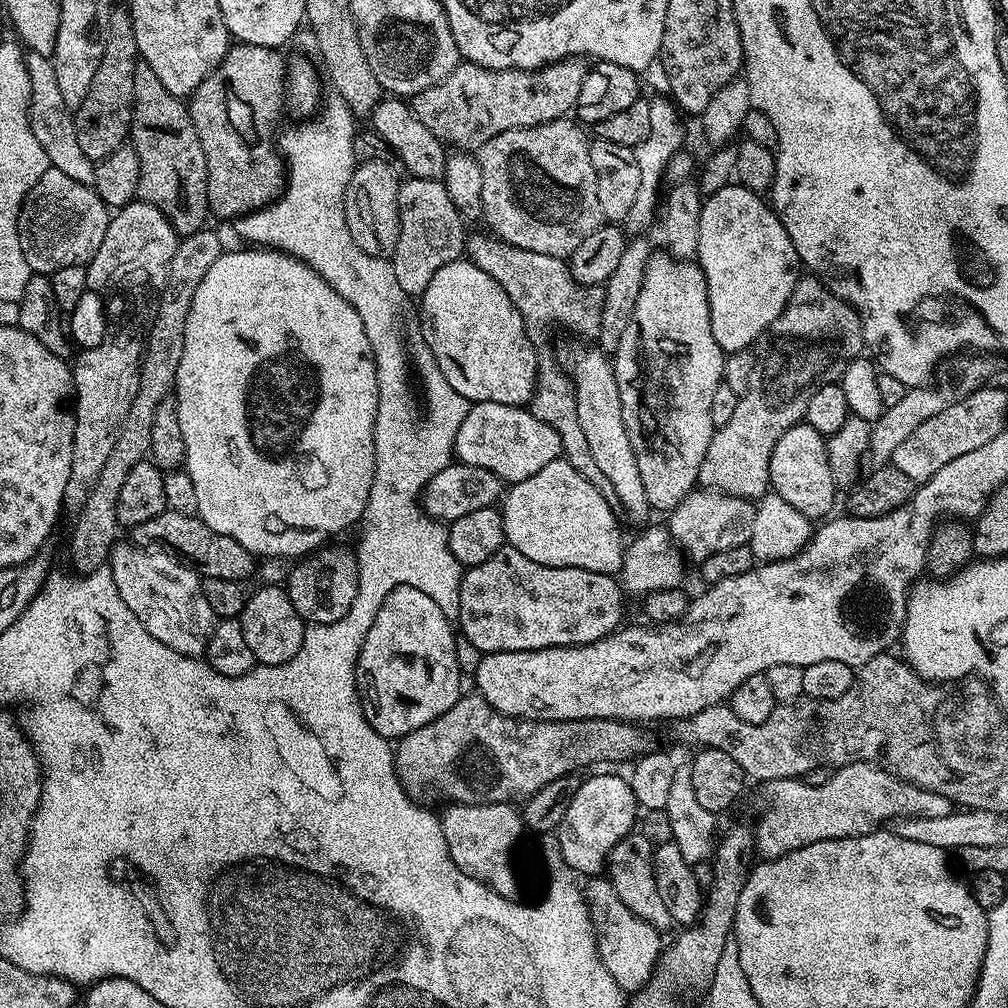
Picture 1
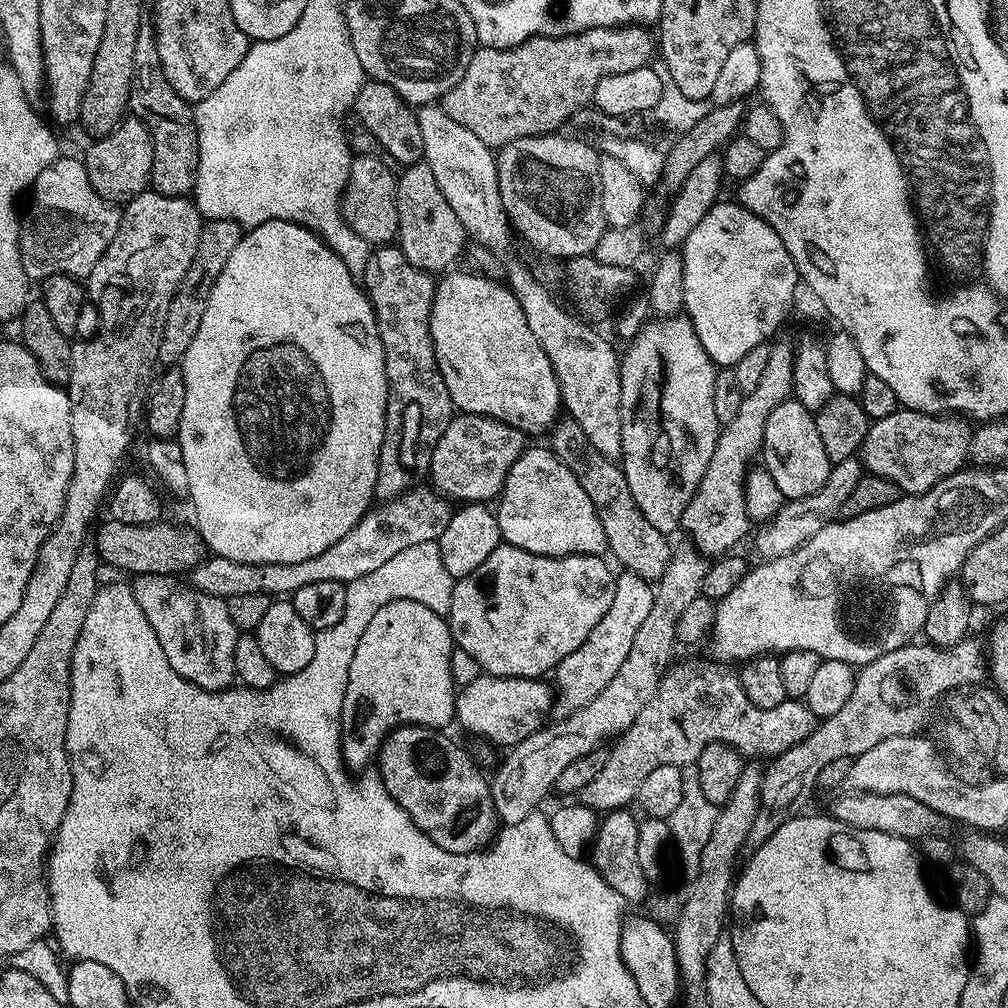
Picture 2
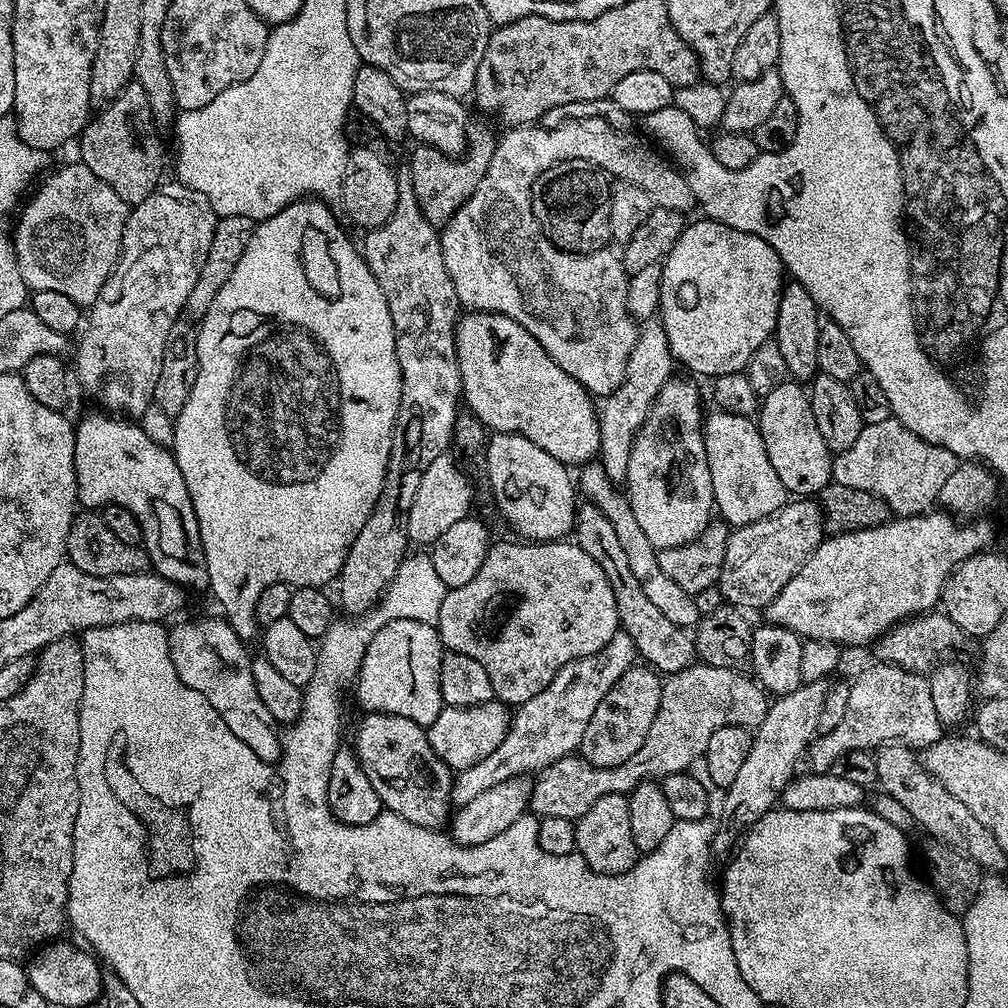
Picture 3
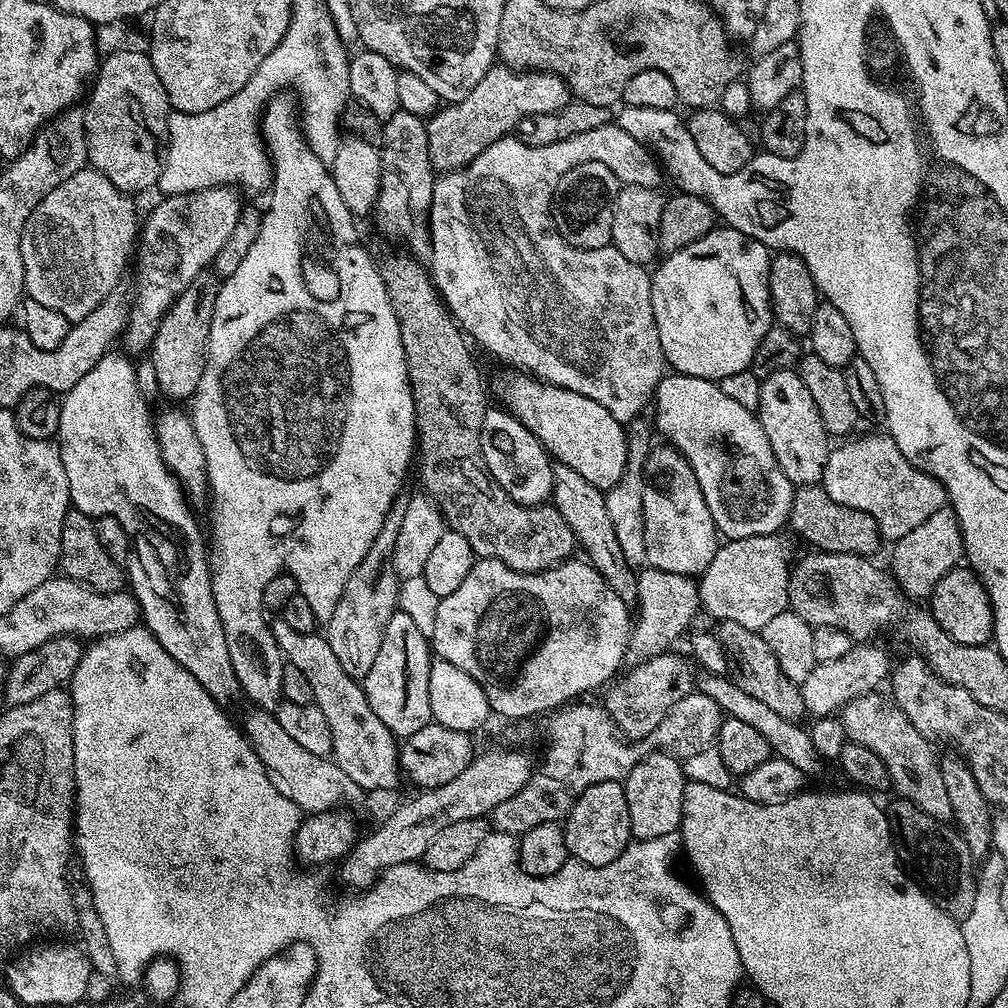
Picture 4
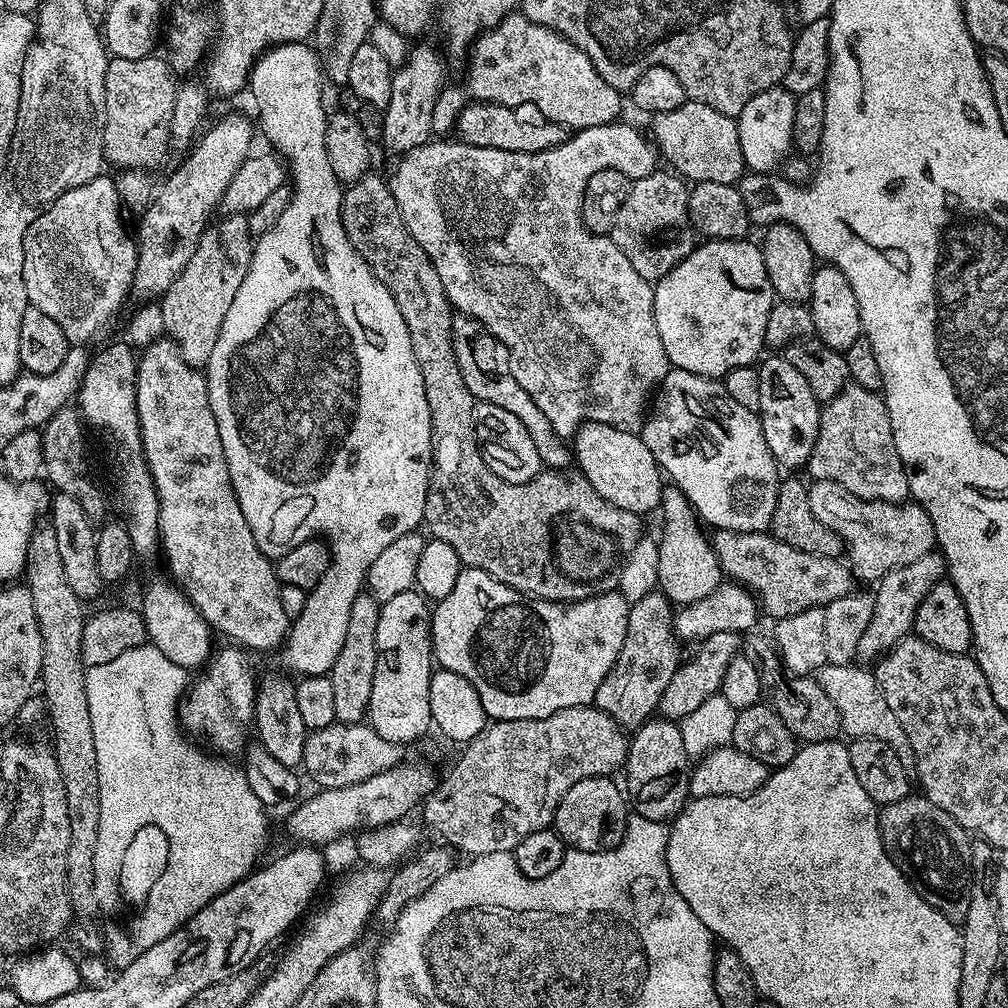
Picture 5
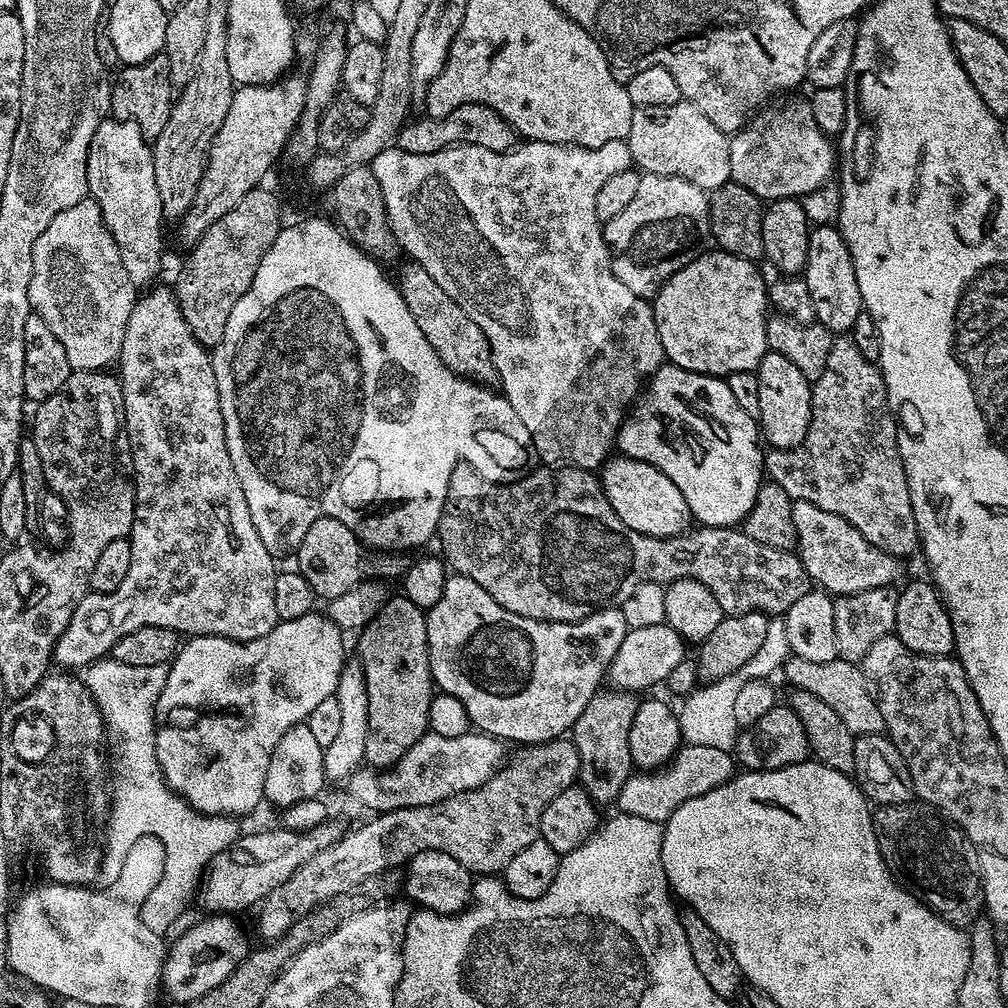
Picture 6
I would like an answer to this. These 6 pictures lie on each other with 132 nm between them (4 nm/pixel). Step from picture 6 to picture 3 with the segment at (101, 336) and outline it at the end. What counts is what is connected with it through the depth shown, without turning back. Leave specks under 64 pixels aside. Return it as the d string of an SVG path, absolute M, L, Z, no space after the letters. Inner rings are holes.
M75 163L58 169L40 193L23 205L24 213L14 224L14 247L18 270L29 290L58 290L70 302L91 306L120 263L130 206L94 170Z

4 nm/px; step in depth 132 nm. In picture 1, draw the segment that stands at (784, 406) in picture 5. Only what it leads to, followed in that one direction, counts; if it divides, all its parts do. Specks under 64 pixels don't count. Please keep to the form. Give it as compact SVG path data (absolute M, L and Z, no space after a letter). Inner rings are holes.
M806 422L787 428L782 438L778 438L778 446L774 446L774 454L770 454L768 482L771 491L786 498L786 502L790 502L790 506L794 506L798 514L807 516L809 521L816 522L827 517L831 513L828 511L836 504L838 489L834 482L834 474L830 474L825 437L820 436L818 430L814 430L814 426Z

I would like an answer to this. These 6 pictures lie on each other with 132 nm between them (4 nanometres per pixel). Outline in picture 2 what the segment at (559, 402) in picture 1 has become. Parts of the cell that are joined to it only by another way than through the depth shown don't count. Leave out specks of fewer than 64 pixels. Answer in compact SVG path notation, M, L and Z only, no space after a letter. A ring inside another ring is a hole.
M557 419L551 429L551 436L552 453L563 462L566 470L570 470L570 474L574 474L574 478L578 478L582 490L586 490L590 502L594 504L598 522L602 522L602 534L606 534L607 551L612 552L611 559L616 559L621 564L621 569L638 574L643 580L659 581L670 562L673 549L668 548L669 537L654 530L654 526L650 526L646 519L646 514L638 510L638 502L634 502L634 494L630 494L623 467L617 461L598 454L598 450L594 450L590 438L586 438L582 426L578 426L576 420Z

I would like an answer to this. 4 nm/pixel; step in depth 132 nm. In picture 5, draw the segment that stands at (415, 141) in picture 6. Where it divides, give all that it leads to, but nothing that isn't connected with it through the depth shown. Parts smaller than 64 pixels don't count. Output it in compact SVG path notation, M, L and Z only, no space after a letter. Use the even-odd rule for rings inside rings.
M469 102L458 114L455 135L470 146L482 146L494 150L510 150L522 154L534 154L542 150L554 150L568 140L570 132L563 124L550 122L542 110L533 104L519 104L511 108L491 102Z

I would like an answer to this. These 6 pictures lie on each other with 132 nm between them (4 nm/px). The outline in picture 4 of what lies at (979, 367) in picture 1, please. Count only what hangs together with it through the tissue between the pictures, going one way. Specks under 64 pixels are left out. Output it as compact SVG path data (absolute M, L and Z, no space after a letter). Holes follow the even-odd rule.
M784 534L771 536L751 536L728 540L717 547L714 558L710 558L710 566L698 577L700 589L700 606L710 614L714 614L716 621L738 622L738 626L763 630L766 622L770 622L783 612L789 611L788 606L788 578L790 565L793 563L792 548Z

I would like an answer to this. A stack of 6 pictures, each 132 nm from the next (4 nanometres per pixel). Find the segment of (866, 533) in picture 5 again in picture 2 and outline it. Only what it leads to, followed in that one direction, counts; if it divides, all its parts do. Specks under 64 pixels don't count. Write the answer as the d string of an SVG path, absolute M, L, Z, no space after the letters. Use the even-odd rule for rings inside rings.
M901 407L890 418L871 421L858 456L871 475L894 482L901 493L925 492L965 467L973 431L973 425L959 414L913 412Z

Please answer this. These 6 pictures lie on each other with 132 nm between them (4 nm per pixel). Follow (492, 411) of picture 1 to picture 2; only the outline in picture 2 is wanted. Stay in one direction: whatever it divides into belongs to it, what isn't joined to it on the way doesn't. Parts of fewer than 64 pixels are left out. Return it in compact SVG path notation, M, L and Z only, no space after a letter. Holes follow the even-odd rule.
M453 415L442 438L438 438L438 446L434 446L430 469L431 487L452 502L495 501L504 488L506 474L510 470L510 466L514 466L514 462L523 454L525 447L525 433L519 432L514 426L506 426L506 422L498 422L489 416Z

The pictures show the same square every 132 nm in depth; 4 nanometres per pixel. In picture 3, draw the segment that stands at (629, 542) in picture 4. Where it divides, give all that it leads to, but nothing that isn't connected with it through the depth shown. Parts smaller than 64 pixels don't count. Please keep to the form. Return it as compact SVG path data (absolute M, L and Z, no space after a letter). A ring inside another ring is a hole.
M652 318L640 328L634 350L630 350L630 358L626 362L624 381L610 395L603 397L600 417L600 450L598 462L603 465L606 474L617 482L627 481L630 466L630 450L640 433L641 426L652 409L652 403L658 398L662 386L673 379L674 361L670 342L666 338L666 330L659 319Z

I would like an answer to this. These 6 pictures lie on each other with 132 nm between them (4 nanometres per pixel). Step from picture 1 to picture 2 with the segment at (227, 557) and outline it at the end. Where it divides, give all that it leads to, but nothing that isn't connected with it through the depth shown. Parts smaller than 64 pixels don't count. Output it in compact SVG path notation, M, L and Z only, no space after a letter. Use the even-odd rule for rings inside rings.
M111 518L94 532L94 547L101 561L120 572L132 572L138 576L170 576L176 572L191 573L206 559L204 540L195 527L179 528L176 524L157 522L146 526L130 526L126 522L118 522Z

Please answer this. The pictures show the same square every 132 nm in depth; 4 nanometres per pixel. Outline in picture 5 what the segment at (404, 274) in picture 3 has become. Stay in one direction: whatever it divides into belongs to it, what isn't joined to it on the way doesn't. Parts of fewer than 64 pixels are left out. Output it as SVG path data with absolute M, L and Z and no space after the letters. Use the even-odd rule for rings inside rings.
M420 44L408 53L407 62L395 69L390 86L390 102L383 108L382 144L395 154L403 154L433 139L434 102L438 102L444 81L444 60L436 48ZM363 594L356 601L349 603L346 608L346 638L342 641L342 650L338 659L330 670L330 679L334 686L334 714L341 724L359 724L367 717L370 706L370 690L374 690L374 666L378 666L378 614L380 613L381 601L372 597L371 594Z

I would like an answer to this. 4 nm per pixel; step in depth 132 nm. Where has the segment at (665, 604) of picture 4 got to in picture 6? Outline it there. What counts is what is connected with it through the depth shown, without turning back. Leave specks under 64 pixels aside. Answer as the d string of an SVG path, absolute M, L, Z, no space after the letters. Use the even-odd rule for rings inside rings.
M601 690L594 698L590 698L586 710L582 710L582 714L578 714L578 718L572 723L570 739L575 744L580 759L578 784L588 793L593 805L615 805L622 786L626 786L628 777L633 775L630 722L634 722L637 705L637 697L631 692Z

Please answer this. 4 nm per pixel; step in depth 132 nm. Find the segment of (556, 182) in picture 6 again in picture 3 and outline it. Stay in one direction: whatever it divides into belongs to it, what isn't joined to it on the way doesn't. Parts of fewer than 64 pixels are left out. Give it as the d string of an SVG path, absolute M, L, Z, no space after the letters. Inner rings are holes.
M578 118L562 122L562 126L553 128L512 126L505 132L508 133L497 139L490 166L478 182L474 194L466 198L466 202L448 219L440 232L442 258L446 262L450 282L454 282L454 290L465 309L473 312L497 312L506 314L506 318L514 318L514 322L526 326L526 330L530 330L530 334L538 338L542 350L546 350L546 354L550 354L550 358L554 358L554 362L558 362L558 366L562 366L562 370L566 370L570 378L587 388L593 397L603 398L618 390L618 386L624 381L630 350L634 350L640 334L638 321L627 309L630 273L624 267L623 259L617 253L615 256L612 250L564 252L557 244L553 244L540 229L538 218L534 218L532 183L561 160L585 160L595 164L597 168L603 168L617 181L638 186L650 194L657 207L688 214L691 213L691 208L697 207L690 182L686 182L681 169L669 163L639 135L636 137L632 132L614 130L614 126L610 126L602 118Z

